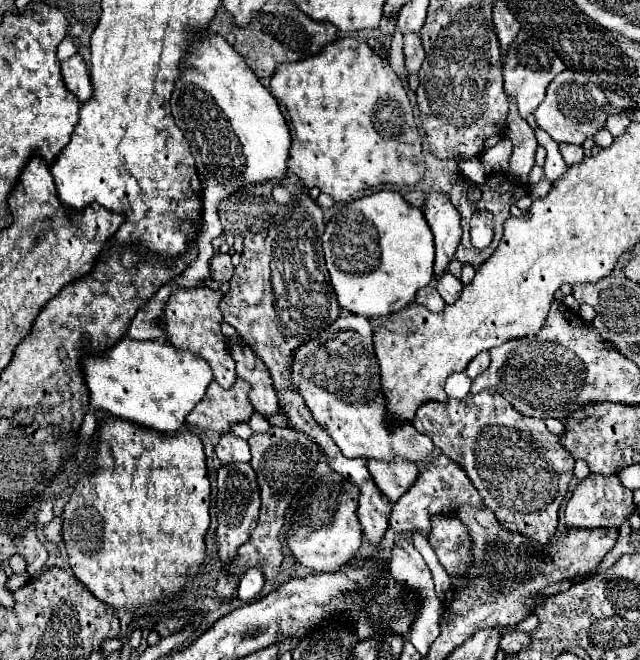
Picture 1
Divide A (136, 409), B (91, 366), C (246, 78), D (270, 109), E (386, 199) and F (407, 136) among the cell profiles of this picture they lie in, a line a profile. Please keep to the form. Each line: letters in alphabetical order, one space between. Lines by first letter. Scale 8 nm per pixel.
A B
C D
E
F

